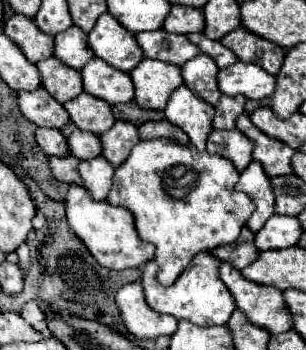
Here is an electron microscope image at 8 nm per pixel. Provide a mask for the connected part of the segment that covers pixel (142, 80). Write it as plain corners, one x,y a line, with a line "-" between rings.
147,57
131,71
131,77
135,83
135,103
143,109
165,109
171,93
183,83
179,65

